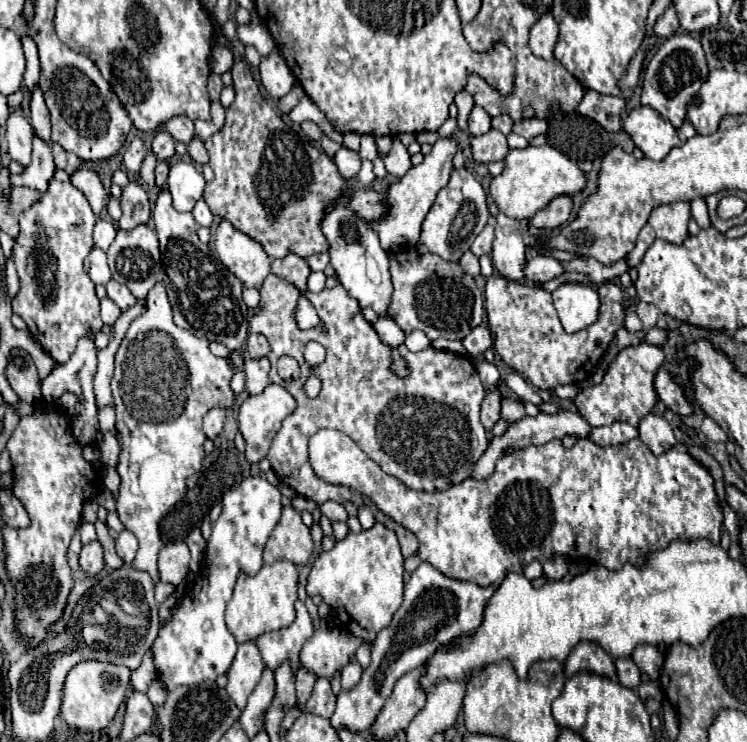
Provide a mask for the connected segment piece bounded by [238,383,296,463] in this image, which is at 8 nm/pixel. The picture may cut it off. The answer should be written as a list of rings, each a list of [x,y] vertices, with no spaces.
[[[276,383],[268,385],[268,387],[264,389],[264,393],[254,395],[254,397],[248,397],[248,399],[242,403],[240,415],[238,415],[238,423],[240,423],[240,433],[242,433],[244,441],[246,441],[246,453],[244,453],[244,455],[246,455],[246,459],[248,459],[250,463],[258,463],[260,459],[266,457],[268,447],[270,447],[274,435],[278,433],[282,421],[284,421],[290,413],[294,413],[294,409],[296,409],[296,399],[288,393],[286,387],[276,385]]]

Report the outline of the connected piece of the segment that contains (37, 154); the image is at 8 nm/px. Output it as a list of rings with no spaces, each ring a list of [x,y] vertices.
[[[34,135],[34,151],[30,165],[24,169],[22,175],[12,175],[10,179],[14,185],[26,185],[30,189],[36,189],[40,195],[44,195],[48,191],[48,183],[54,179],[54,173],[56,165],[52,161],[50,143],[40,141]]]

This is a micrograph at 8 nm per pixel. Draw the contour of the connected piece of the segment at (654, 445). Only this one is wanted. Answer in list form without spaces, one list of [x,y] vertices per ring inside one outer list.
[[[648,413],[646,417],[642,417],[638,431],[640,431],[640,439],[656,455],[660,455],[660,453],[664,453],[676,445],[676,439],[674,439],[674,433],[672,433],[668,421],[660,415]]]

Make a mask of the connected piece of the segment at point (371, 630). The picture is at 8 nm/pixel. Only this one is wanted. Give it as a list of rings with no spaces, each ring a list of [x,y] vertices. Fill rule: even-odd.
[[[376,523],[368,531],[350,533],[346,539],[336,541],[332,551],[324,551],[310,571],[306,591],[310,595],[320,593],[324,603],[334,607],[334,621],[340,629],[372,643],[376,633],[392,621],[392,615],[400,607],[404,591],[402,563],[404,557],[396,535]]]

